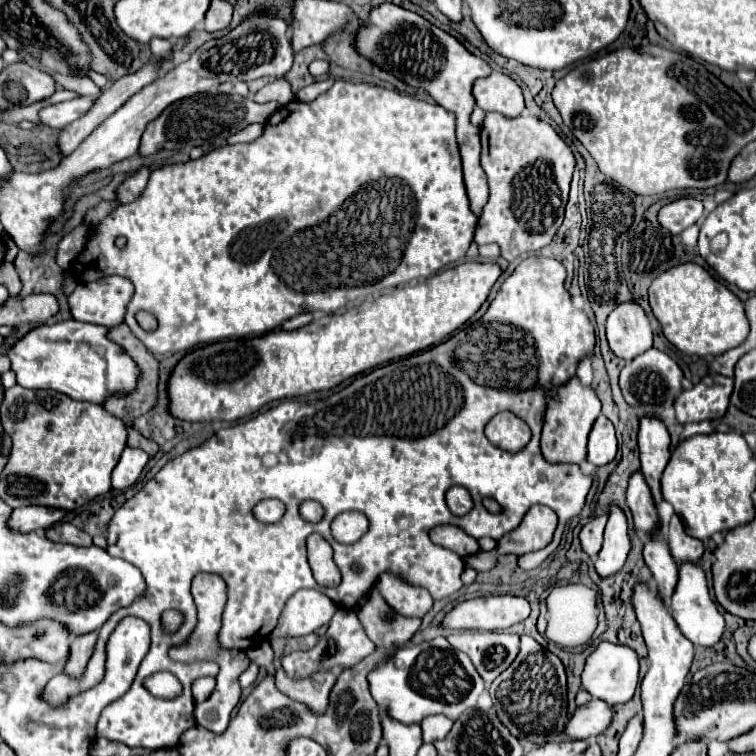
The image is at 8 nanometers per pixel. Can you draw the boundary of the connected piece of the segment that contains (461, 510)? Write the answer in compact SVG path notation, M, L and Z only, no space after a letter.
M452 487L446 493L446 503L454 515L466 515L472 509L472 497L464 487Z

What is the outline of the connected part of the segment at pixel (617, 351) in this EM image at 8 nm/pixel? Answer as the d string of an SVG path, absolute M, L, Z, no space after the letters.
M636 301L616 305L606 321L606 339L616 357L630 363L652 347L652 329L644 309Z

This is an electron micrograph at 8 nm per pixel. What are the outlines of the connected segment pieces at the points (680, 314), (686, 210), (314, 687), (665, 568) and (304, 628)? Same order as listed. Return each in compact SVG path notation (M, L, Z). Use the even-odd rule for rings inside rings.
M682 263L652 281L650 307L662 325L664 337L686 355L722 355L748 337L748 319L742 301L696 263Z
M684 197L664 205L658 213L658 221L670 233L682 233L686 227L694 225L702 217L702 201Z
M278 669L276 675L276 687L286 693L288 697L306 703L312 711L324 713L328 705L328 693L336 681L336 675L332 671L318 671L304 679L294 679L284 673L284 669Z
M662 531L648 537L644 545L644 561L652 571L656 593L664 603L668 603L678 583L678 565L662 541Z
M300 589L286 601L270 637L300 637L304 633L314 633L332 619L336 609L334 601L318 589Z

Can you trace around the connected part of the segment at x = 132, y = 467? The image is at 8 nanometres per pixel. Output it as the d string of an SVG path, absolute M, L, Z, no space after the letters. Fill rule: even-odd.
M126 447L118 465L112 471L112 489L122 491L134 485L146 463L148 463L148 453L144 453L142 449Z

